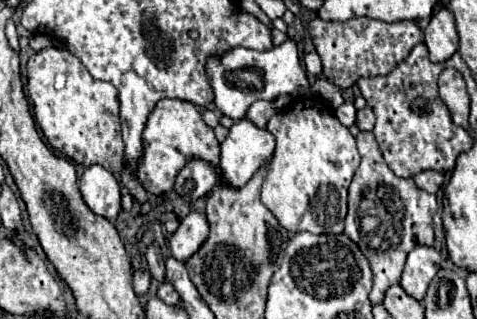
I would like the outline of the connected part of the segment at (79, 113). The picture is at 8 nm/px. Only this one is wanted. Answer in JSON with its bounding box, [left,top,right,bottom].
[27,47,123,181]

